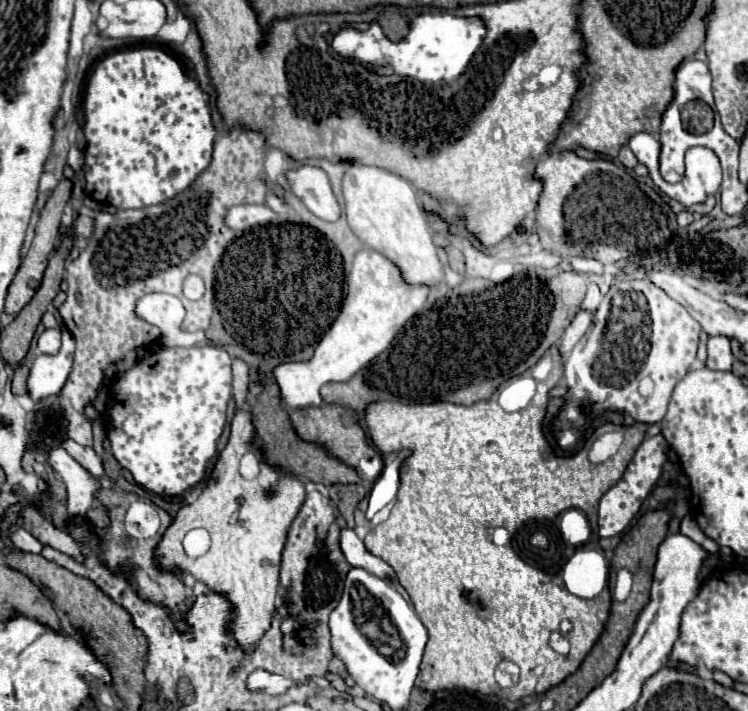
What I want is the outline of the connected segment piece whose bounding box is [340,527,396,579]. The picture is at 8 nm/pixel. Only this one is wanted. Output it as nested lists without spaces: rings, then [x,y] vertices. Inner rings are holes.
[[[340,529],[340,549],[344,551],[344,557],[348,559],[348,563],[352,567],[362,567],[366,571],[370,571],[376,577],[390,577],[396,579],[392,567],[388,563],[384,563],[382,559],[374,557],[372,553],[366,551],[364,543],[356,537],[356,533],[352,529]]]

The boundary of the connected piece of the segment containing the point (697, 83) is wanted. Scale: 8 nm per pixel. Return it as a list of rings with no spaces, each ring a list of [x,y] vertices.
[[[684,59],[674,75],[672,101],[688,103],[692,99],[702,99],[706,105],[714,109],[714,97],[712,97],[710,83],[712,83],[712,77],[710,77],[706,63],[698,59],[690,59],[690,61]]]

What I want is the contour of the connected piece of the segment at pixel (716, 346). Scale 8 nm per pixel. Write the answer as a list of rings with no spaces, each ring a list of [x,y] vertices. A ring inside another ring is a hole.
[[[716,335],[708,337],[708,359],[706,365],[716,371],[730,371],[732,367],[732,351],[730,351],[730,339]]]

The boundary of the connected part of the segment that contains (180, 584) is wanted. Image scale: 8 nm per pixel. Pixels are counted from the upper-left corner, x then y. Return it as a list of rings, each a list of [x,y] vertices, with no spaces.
[[[100,489],[96,493],[96,497],[100,499],[102,505],[108,507],[110,511],[110,527],[106,529],[106,535],[104,535],[104,545],[100,545],[102,553],[104,553],[104,559],[106,563],[116,569],[120,565],[128,565],[130,571],[128,575],[140,583],[140,595],[144,599],[152,599],[156,603],[162,603],[166,607],[170,607],[174,611],[174,617],[178,621],[178,629],[184,631],[186,625],[184,625],[184,611],[194,603],[194,597],[192,597],[192,591],[188,587],[184,587],[184,579],[180,575],[172,575],[172,573],[166,573],[166,571],[160,571],[158,565],[154,563],[154,547],[156,543],[160,541],[162,533],[166,531],[166,527],[170,525],[172,517],[160,509],[160,519],[162,519],[162,525],[160,525],[160,535],[152,537],[152,539],[142,539],[142,541],[136,541],[136,539],[128,539],[126,533],[124,533],[124,513],[128,509],[128,505],[136,499],[140,499],[138,495],[134,493],[126,493],[126,491],[114,491],[114,489]]]

